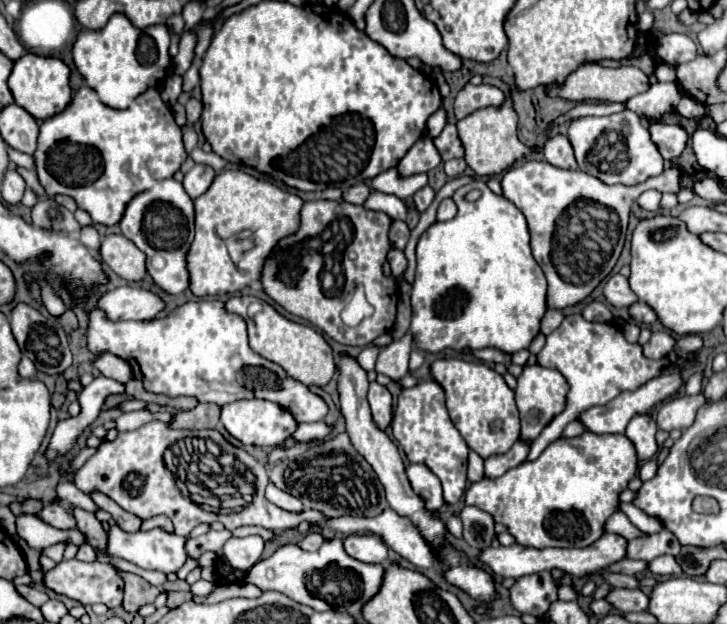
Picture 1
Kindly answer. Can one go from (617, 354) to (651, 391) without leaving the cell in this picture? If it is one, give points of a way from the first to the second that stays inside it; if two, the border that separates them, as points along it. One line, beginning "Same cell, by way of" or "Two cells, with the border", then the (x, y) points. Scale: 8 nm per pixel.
Two cells, with the border (618, 396), (622, 392), (633, 392), (633, 389), (640, 388), (641, 385), (645, 384), (645, 381), (653, 380), (653, 377), (657, 377), (663, 370)

